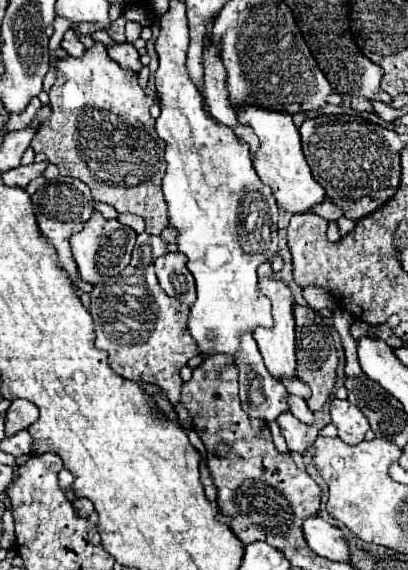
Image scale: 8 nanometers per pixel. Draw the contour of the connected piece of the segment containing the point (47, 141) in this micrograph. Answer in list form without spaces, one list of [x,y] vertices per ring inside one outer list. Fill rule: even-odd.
[[[95,43],[91,49],[85,49],[83,57],[65,57],[55,63],[57,79],[49,91],[51,115],[37,129],[31,149],[35,153],[45,153],[49,163],[55,163],[61,175],[81,179],[89,189],[95,201],[105,201],[113,205],[119,213],[137,213],[145,219],[145,233],[159,235],[167,225],[167,203],[161,193],[161,179],[165,175],[165,143],[155,131],[155,119],[149,113],[149,107],[155,103],[153,97],[147,97],[137,83],[137,75],[119,67],[107,55],[107,47]]]

